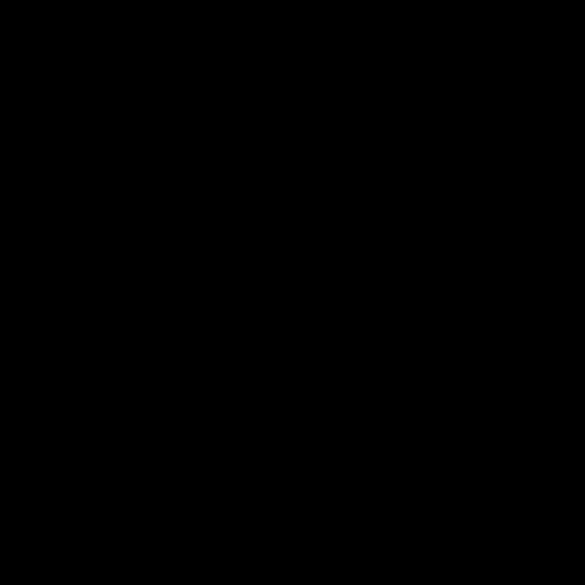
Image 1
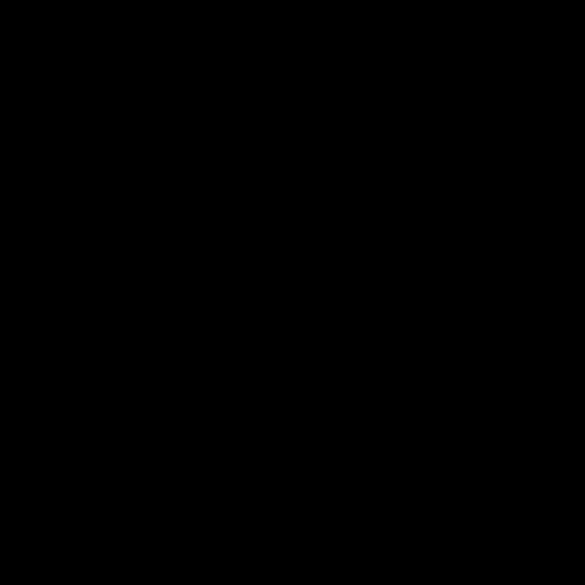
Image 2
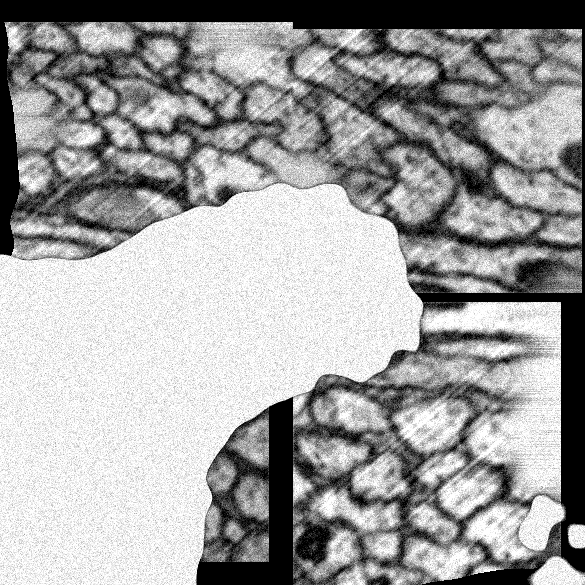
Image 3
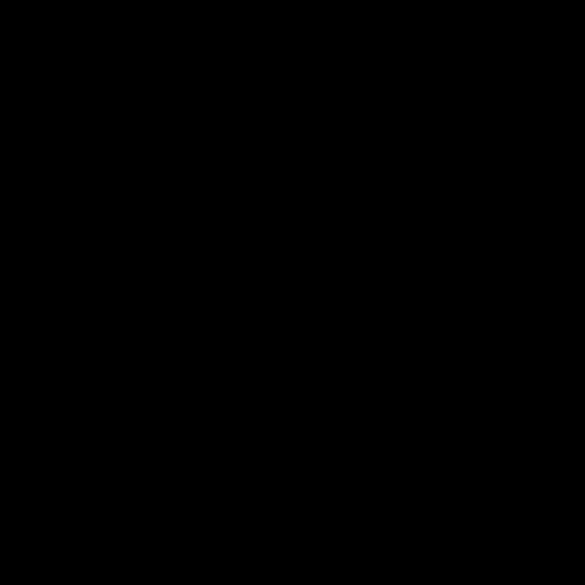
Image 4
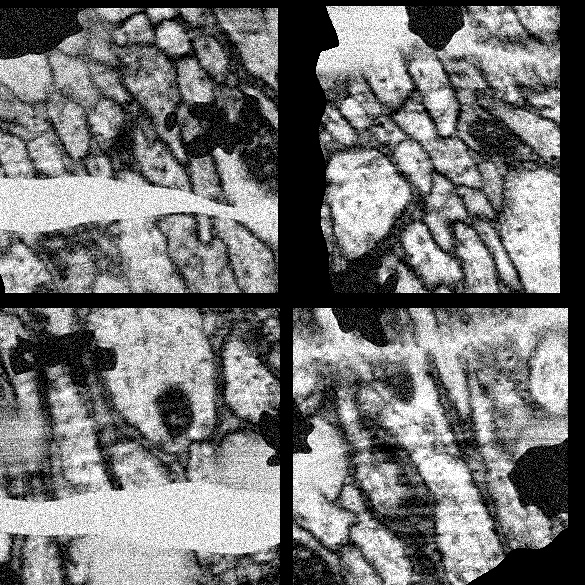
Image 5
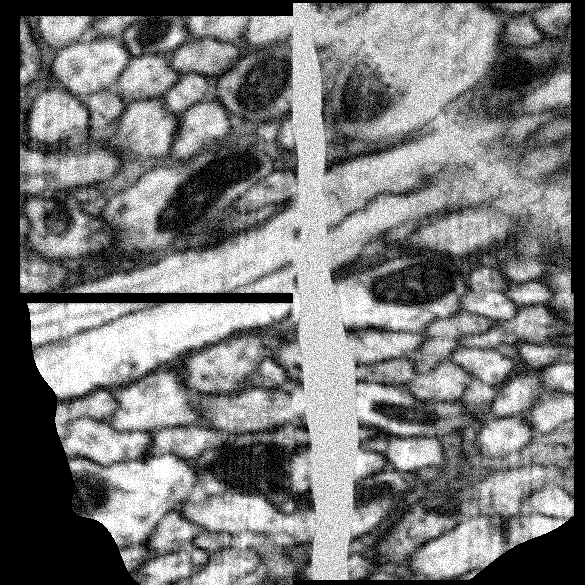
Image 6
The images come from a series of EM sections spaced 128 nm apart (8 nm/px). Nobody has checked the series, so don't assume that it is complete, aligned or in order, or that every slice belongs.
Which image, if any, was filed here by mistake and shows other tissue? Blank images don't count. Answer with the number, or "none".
none

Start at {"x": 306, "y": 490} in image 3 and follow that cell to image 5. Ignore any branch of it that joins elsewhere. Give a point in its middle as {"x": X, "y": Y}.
{"x": 253, "y": 392}

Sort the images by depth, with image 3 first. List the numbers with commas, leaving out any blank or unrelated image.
3, 5, 6

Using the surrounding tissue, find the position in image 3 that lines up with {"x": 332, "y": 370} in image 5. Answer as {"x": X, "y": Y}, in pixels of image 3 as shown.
{"x": 434, "y": 254}

